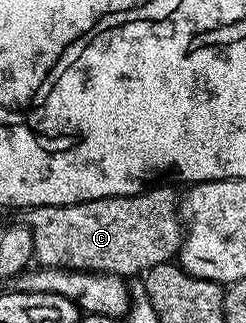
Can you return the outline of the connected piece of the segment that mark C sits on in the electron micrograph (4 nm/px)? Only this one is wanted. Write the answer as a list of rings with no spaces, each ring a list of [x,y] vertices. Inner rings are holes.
[[[170,185],[151,186],[141,195],[93,199],[67,207],[32,207],[25,215],[24,223],[30,228],[34,242],[33,258],[44,267],[102,272],[123,277],[141,276],[156,265],[171,262],[182,250],[184,223],[180,218],[180,195]]]

